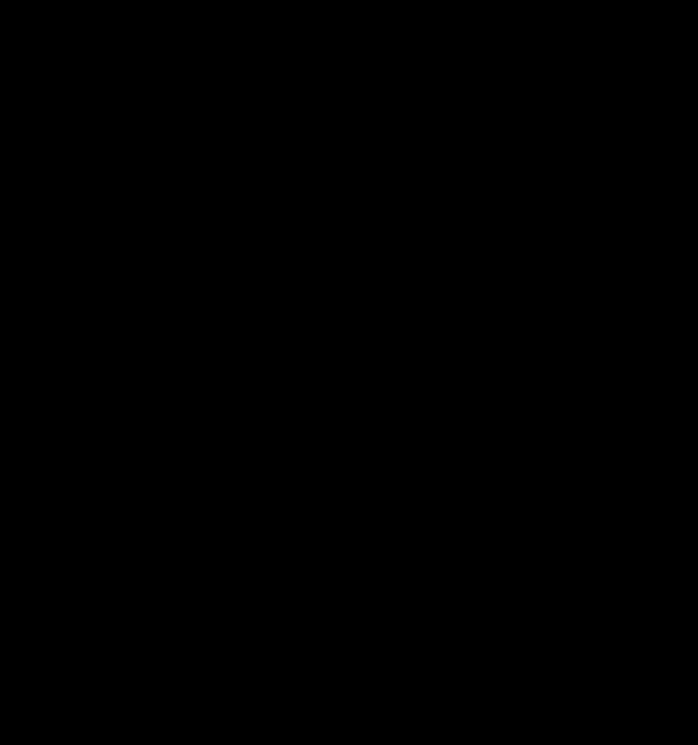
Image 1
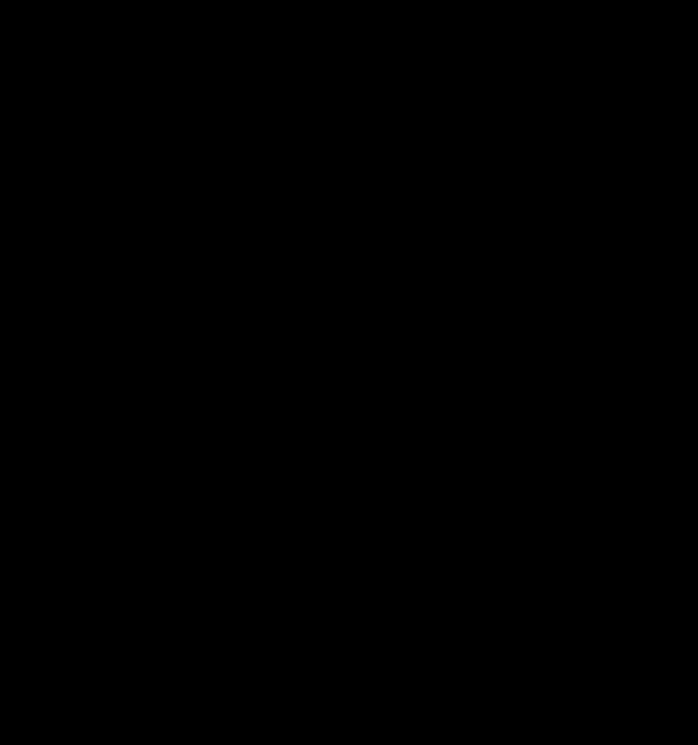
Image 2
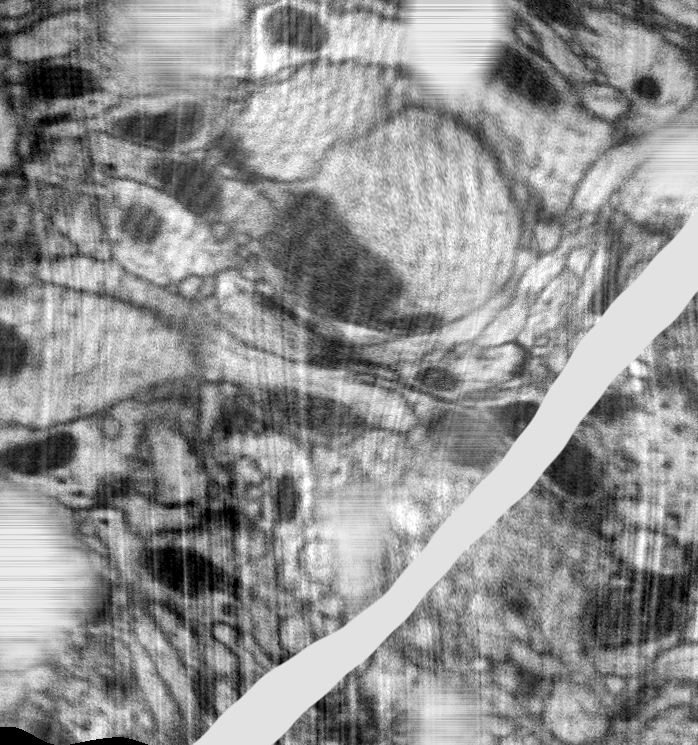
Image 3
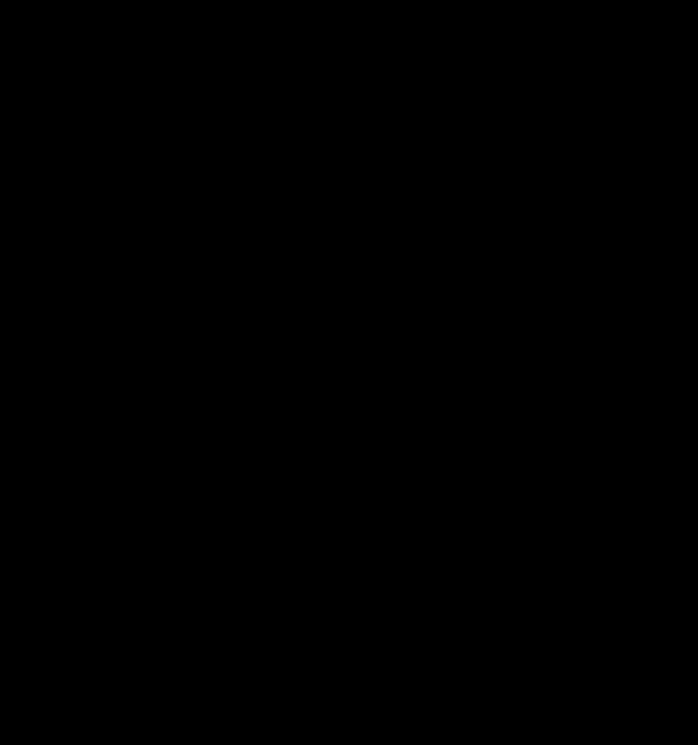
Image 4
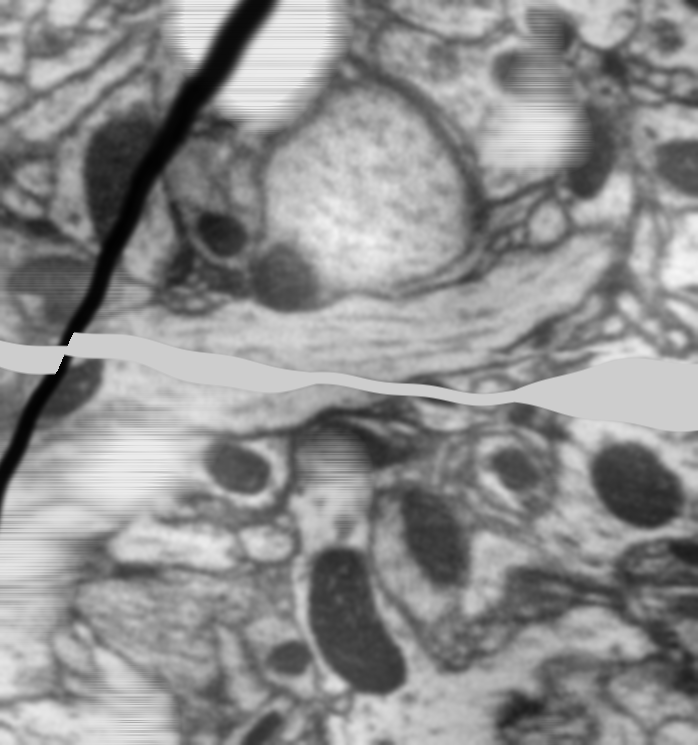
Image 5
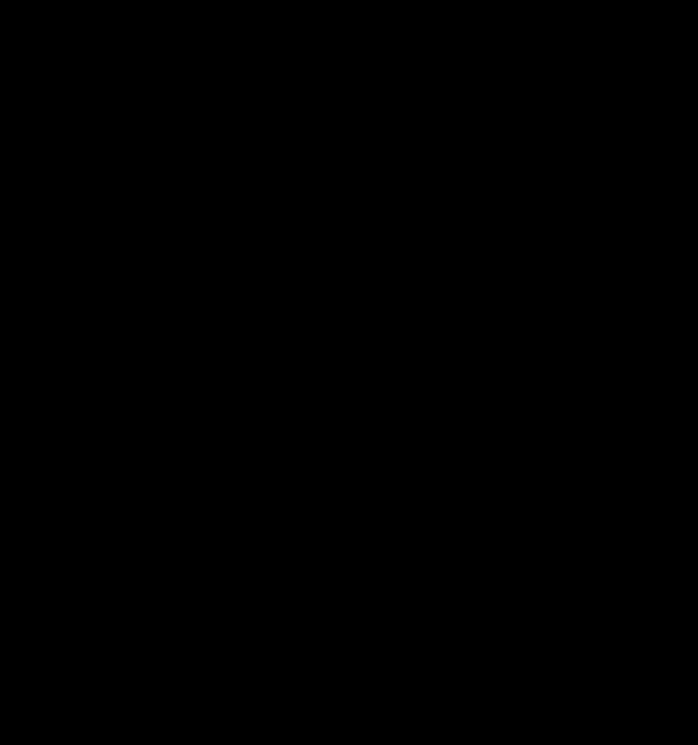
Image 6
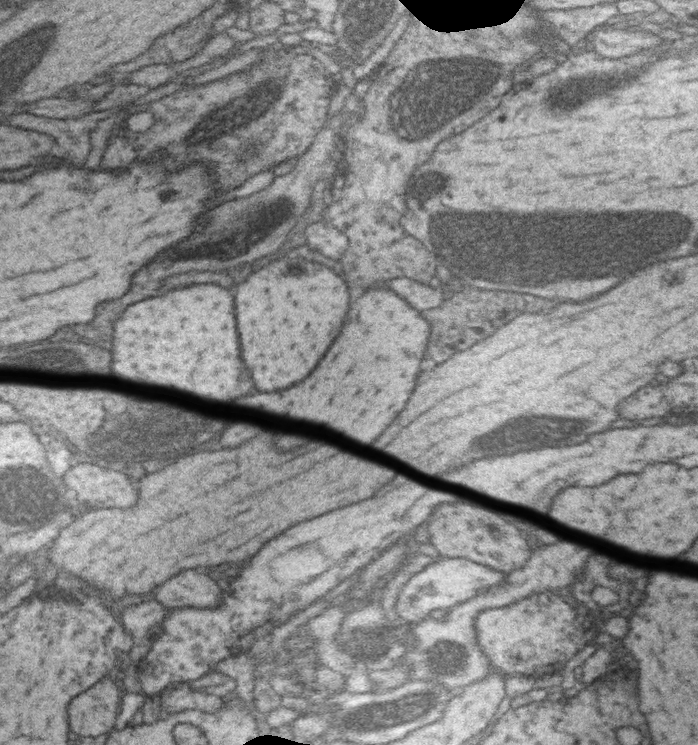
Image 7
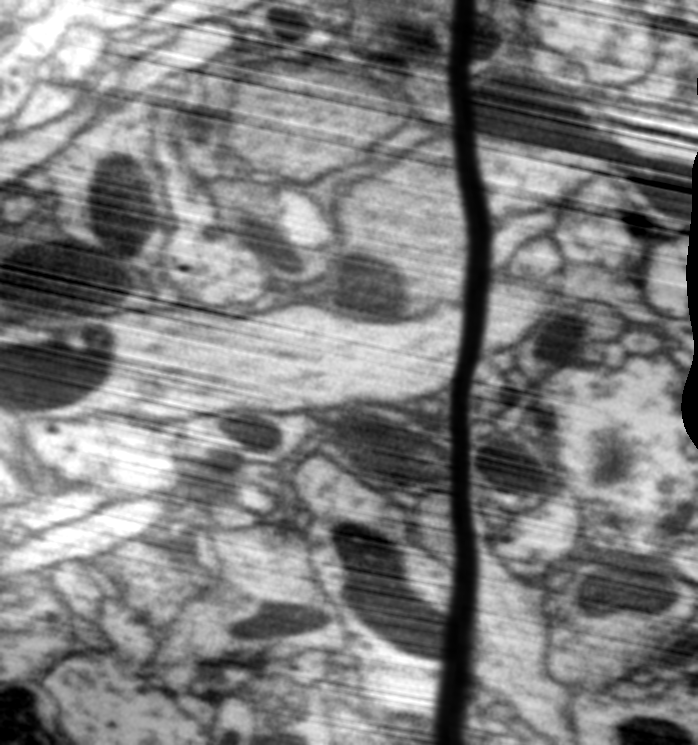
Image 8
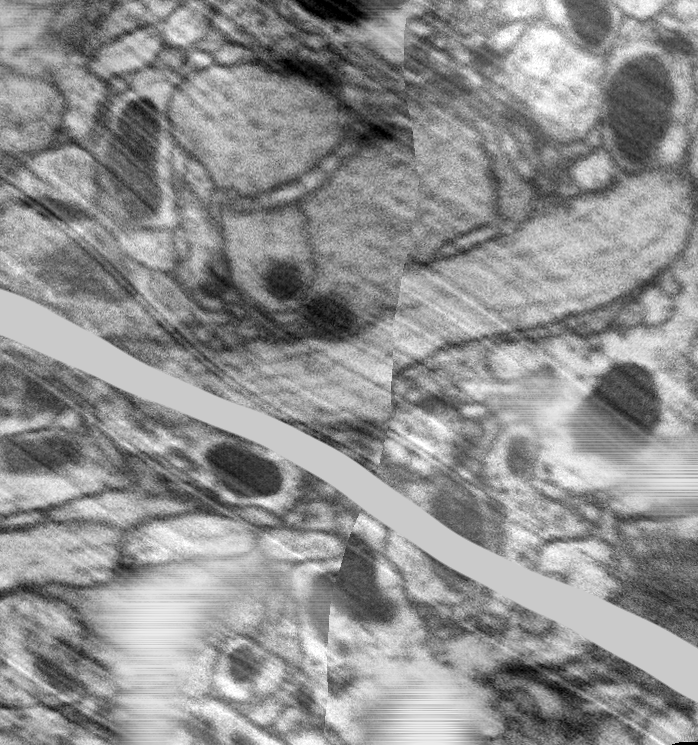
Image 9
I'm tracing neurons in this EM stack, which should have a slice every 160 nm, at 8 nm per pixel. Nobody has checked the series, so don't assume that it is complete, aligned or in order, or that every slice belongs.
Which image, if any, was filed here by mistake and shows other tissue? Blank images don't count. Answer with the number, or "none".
7

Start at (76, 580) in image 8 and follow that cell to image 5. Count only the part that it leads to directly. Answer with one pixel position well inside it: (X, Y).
(74, 656)

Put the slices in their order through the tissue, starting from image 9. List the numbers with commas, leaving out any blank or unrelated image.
9, 5, 8, 3

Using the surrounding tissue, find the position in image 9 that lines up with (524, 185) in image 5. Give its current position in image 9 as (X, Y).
(566, 153)

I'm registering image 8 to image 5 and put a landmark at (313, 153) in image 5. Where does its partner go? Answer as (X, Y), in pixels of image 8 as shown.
(375, 196)

